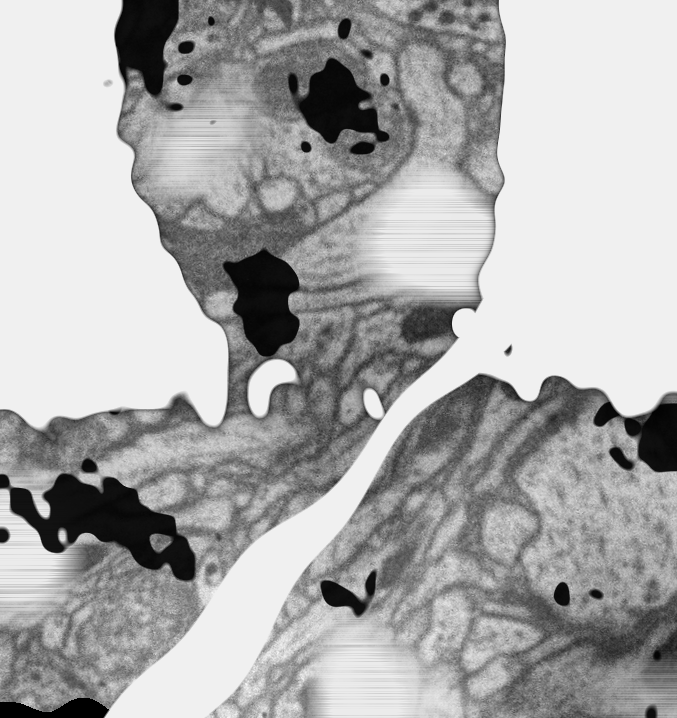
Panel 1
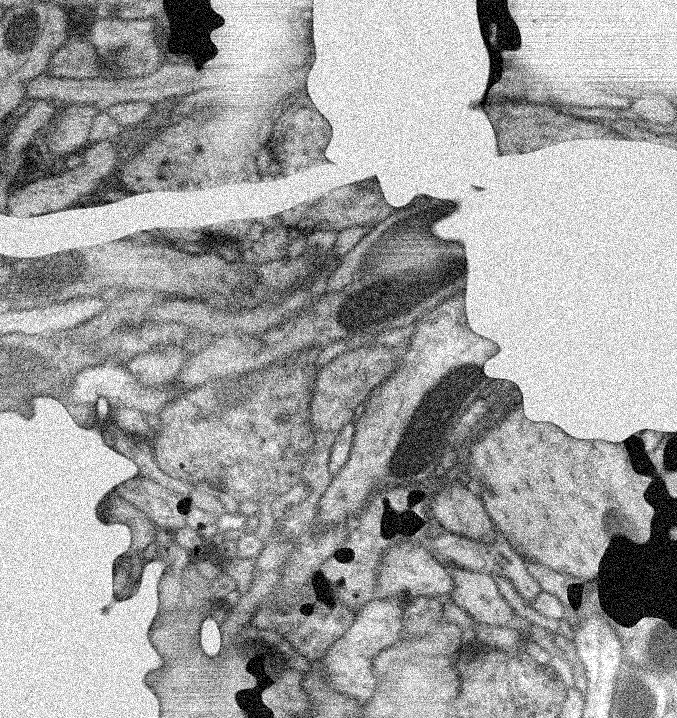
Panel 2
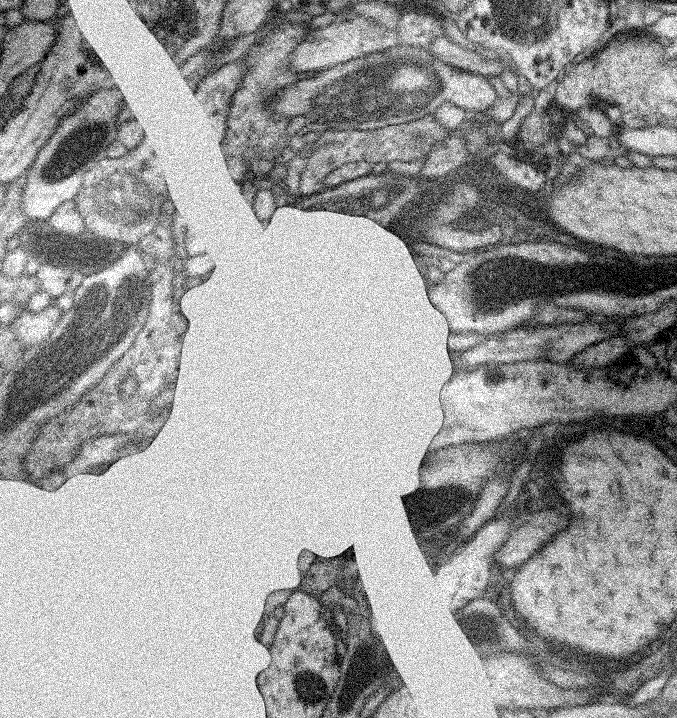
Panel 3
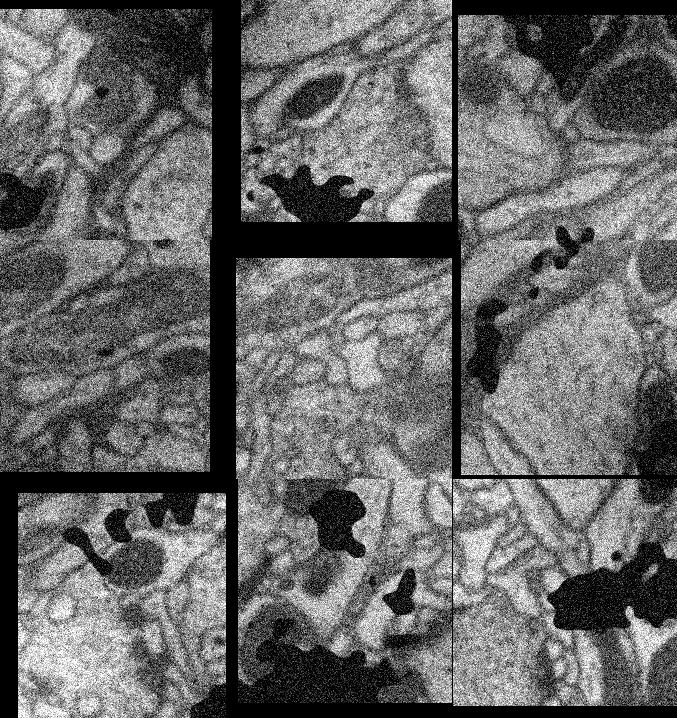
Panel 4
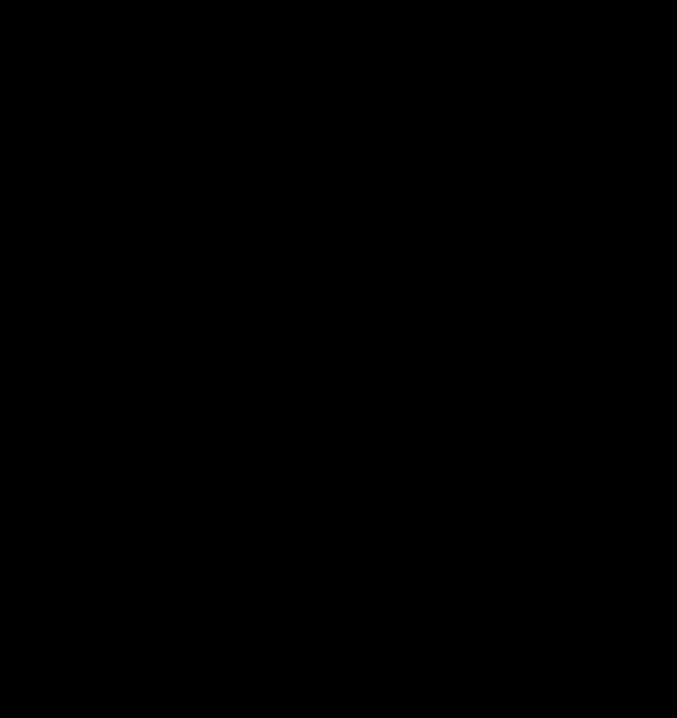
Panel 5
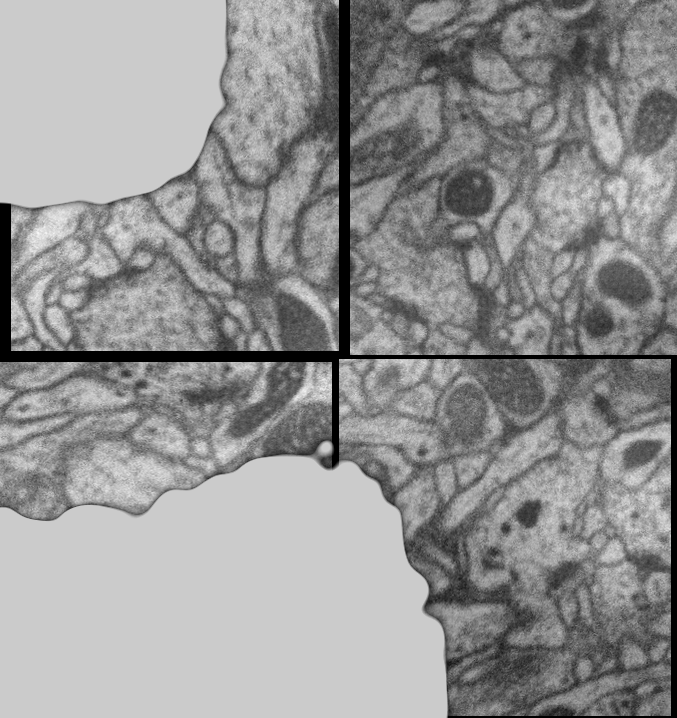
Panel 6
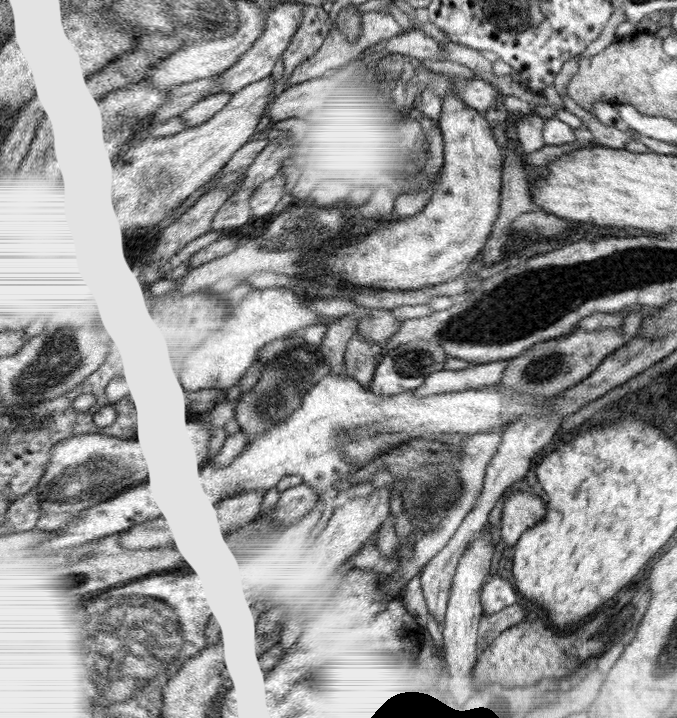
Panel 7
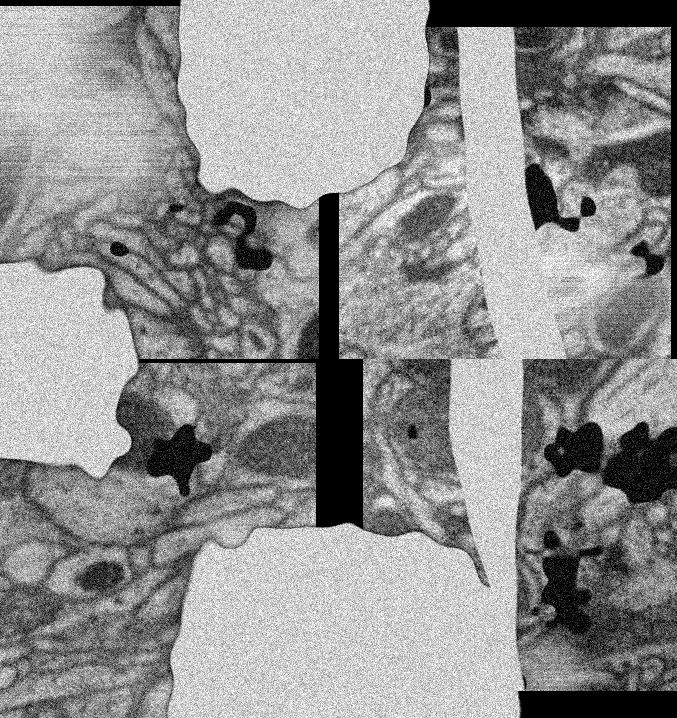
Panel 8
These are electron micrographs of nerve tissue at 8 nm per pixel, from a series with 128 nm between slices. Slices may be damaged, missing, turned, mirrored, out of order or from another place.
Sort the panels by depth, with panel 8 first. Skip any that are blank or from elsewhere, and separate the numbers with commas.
8, 4, 6, 2, 1, 7, 3

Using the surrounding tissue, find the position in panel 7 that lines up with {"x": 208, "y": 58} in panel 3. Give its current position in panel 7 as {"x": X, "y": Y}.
{"x": 262, "y": 58}

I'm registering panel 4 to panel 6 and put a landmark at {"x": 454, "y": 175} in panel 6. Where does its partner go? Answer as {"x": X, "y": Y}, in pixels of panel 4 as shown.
{"x": 117, "y": 555}

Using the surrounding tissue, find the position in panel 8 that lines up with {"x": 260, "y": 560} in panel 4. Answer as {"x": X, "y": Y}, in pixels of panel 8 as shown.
{"x": 632, "y": 234}

